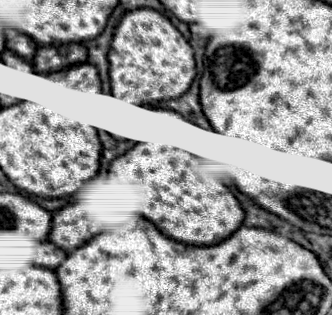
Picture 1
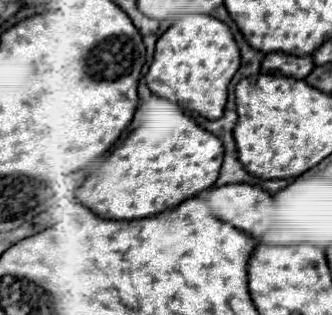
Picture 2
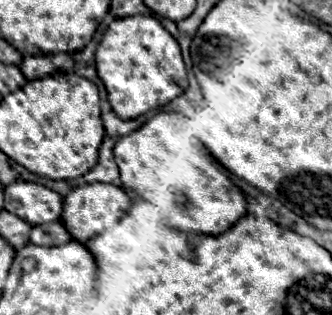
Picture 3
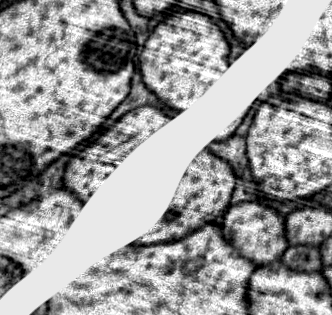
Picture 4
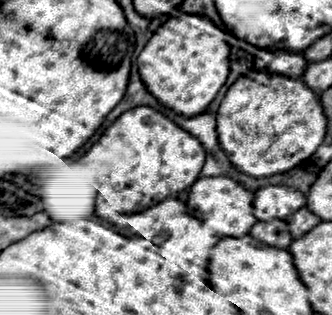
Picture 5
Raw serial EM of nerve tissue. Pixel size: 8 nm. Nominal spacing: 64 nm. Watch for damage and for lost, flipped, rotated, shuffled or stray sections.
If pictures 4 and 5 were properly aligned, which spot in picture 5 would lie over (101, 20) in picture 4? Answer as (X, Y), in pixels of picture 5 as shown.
(99, 20)

